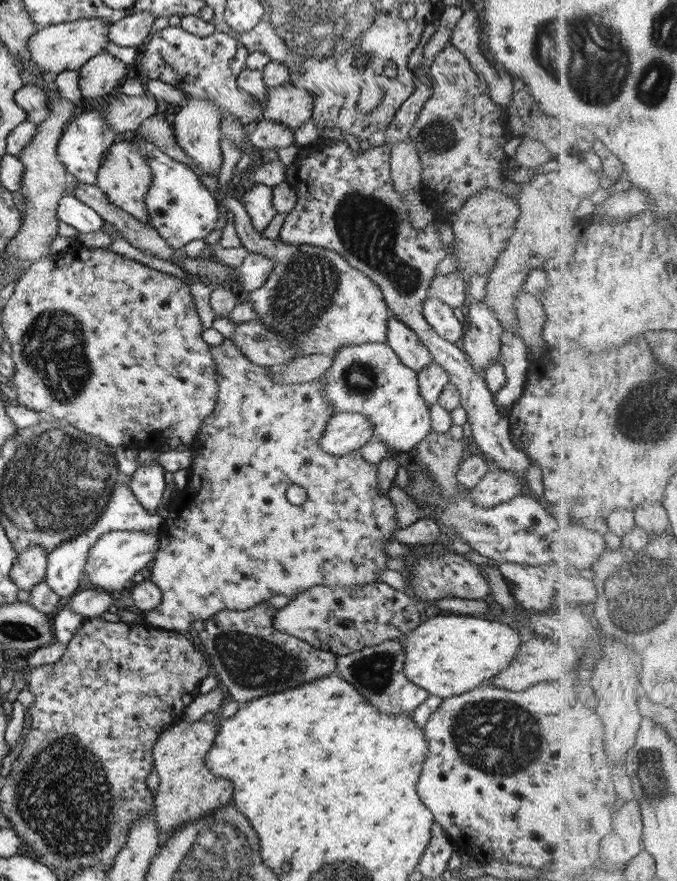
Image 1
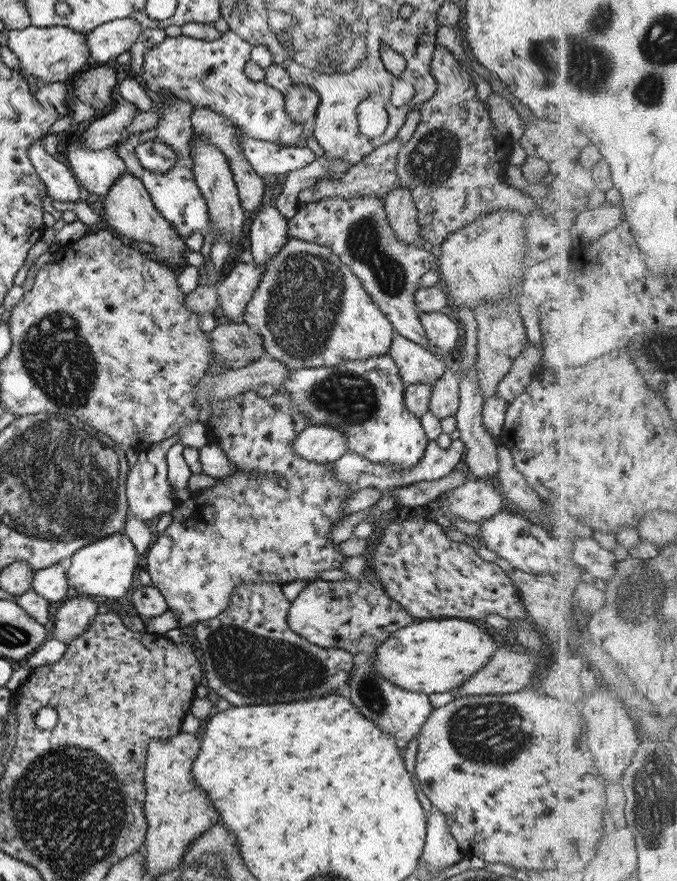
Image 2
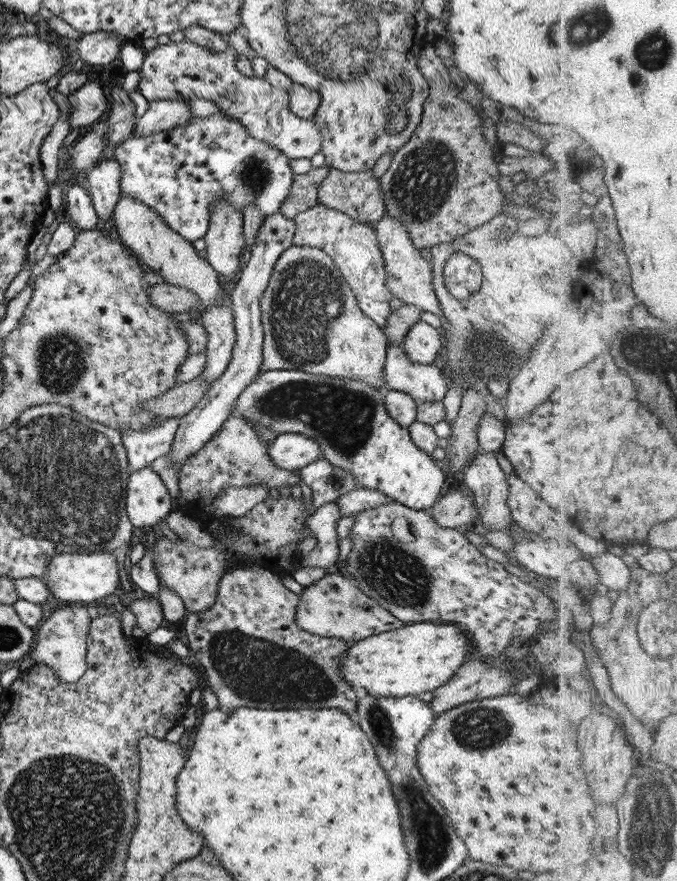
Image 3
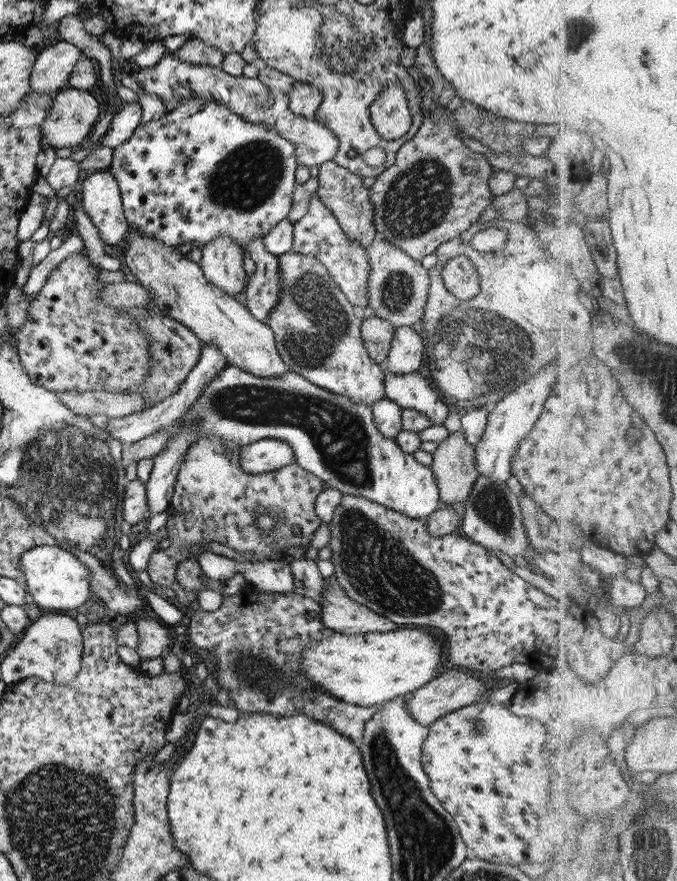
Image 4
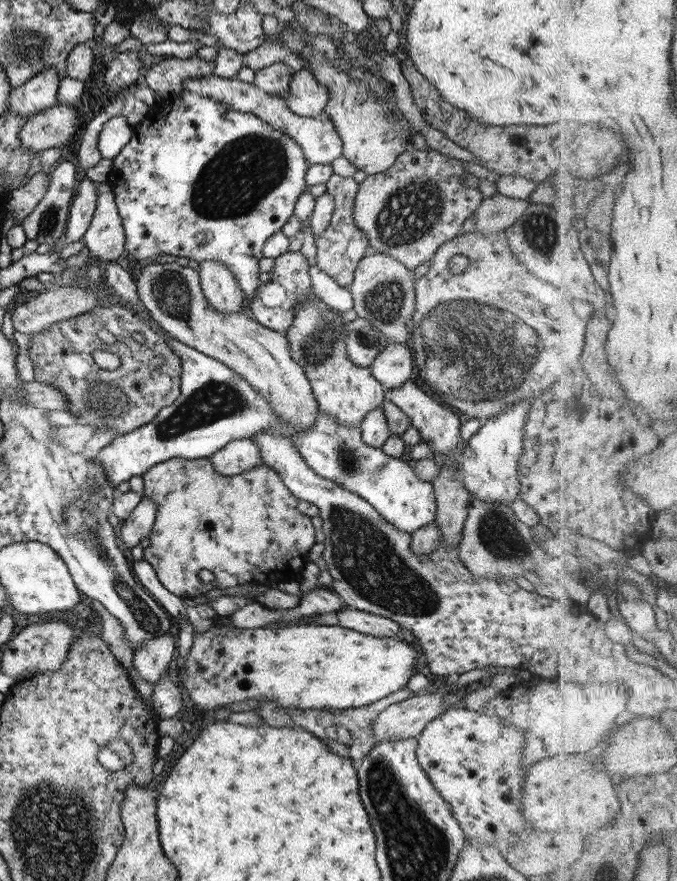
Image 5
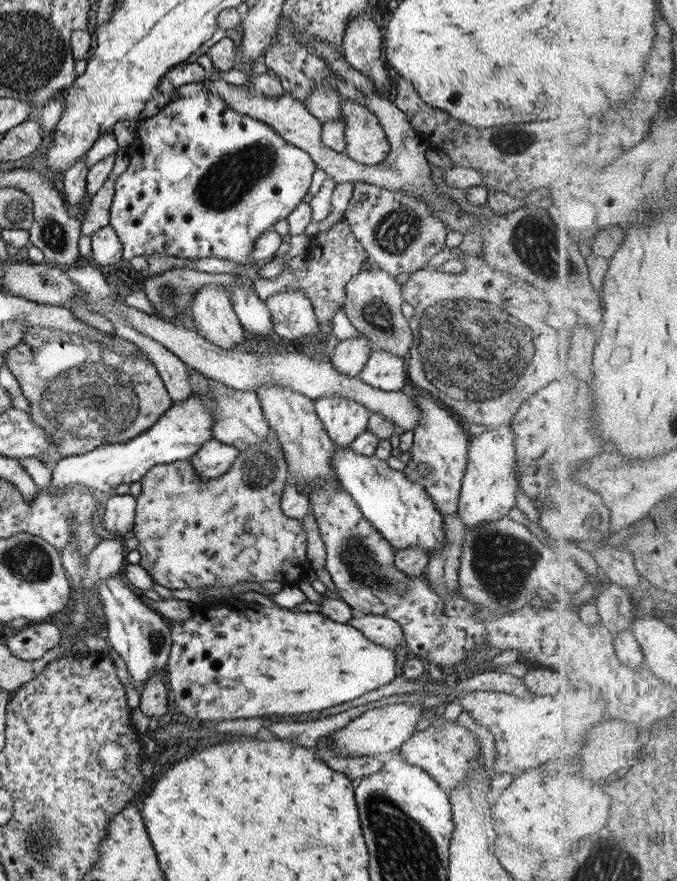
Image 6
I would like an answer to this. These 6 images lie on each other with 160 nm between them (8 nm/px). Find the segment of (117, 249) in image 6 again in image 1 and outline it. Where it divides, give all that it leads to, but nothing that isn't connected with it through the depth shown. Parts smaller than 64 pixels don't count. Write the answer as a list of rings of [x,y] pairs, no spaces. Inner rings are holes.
[[[98,103],[83,110],[74,120],[64,126],[62,135],[56,146],[57,158],[66,169],[81,184],[95,185],[96,172],[99,168],[102,156],[108,146],[115,140],[113,131],[107,126],[103,114],[99,111]]]

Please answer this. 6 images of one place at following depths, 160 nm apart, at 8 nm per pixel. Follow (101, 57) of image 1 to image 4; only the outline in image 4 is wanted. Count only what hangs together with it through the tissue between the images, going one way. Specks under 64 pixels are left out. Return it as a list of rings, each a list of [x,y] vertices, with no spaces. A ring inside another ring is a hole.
[[[71,88],[57,91],[52,95],[49,112],[40,126],[43,147],[56,149],[76,146],[99,120],[97,114],[99,114],[99,104],[88,91]]]

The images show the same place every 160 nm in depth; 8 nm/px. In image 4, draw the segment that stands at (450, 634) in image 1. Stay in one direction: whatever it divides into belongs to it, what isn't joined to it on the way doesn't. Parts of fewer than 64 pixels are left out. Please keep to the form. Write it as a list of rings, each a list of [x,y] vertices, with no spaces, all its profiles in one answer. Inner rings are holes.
[[[425,629],[339,634],[308,642],[299,658],[301,674],[343,704],[373,708],[382,702],[413,693],[438,676],[442,644]]]

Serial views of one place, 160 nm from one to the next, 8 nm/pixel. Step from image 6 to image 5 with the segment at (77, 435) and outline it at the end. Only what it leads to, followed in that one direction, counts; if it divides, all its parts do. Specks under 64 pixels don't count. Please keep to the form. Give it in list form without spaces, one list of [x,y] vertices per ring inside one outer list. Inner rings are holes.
[[[119,302],[112,303],[108,306],[97,306],[93,310],[90,310],[87,313],[83,313],[81,315],[77,315],[77,317],[73,317],[71,319],[67,319],[65,321],[60,321],[59,323],[54,323],[53,325],[49,325],[49,327],[41,330],[41,332],[37,332],[33,334],[31,342],[29,344],[29,358],[33,364],[33,372],[35,374],[34,380],[45,381],[50,385],[55,385],[62,393],[65,394],[66,400],[66,411],[69,411],[71,415],[78,419],[77,424],[81,423],[89,423],[91,425],[107,425],[114,430],[114,433],[119,435],[131,432],[134,428],[139,428],[142,424],[146,422],[150,422],[150,420],[165,406],[169,406],[180,393],[180,368],[181,361],[179,356],[177,356],[171,347],[168,347],[168,344],[161,340],[161,336],[157,338],[157,334],[143,322],[143,318],[139,318],[139,315],[133,310],[127,308],[127,306],[122,305]],[[133,332],[139,333],[143,339],[143,342],[140,344],[137,343],[131,337]],[[93,350],[105,350],[105,352],[112,352],[116,354],[120,360],[119,367],[109,372],[105,369],[99,369],[92,362],[91,352]]]

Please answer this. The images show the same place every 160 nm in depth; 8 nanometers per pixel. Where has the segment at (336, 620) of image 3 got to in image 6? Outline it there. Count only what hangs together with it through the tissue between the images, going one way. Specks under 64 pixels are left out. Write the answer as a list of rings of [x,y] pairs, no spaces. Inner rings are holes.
[[[354,614],[346,623],[361,632],[369,642],[391,650],[404,639],[401,627],[386,616]]]

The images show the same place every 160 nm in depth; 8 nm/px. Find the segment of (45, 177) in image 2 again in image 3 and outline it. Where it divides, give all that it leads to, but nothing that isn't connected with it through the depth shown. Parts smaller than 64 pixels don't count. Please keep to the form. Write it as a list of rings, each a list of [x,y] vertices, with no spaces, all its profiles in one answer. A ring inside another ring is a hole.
[[[80,185],[69,186],[65,202],[68,204],[65,213],[77,228],[83,231],[96,229],[98,218],[93,211],[88,193]]]

